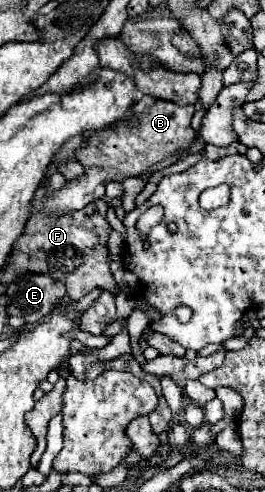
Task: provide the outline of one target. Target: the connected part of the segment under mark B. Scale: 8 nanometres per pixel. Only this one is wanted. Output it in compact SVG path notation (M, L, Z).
M145 95L135 103L133 111L139 117L137 127L129 127L121 123L119 127L111 127L107 131L93 131L87 139L87 145L75 149L75 159L83 165L85 173L79 179L71 181L73 191L67 191L67 183L65 183L65 187L53 193L51 197L37 197L33 205L33 213L41 209L51 209L53 213L81 209L93 199L101 199L105 195L105 185L109 181L121 183L127 177L139 177L161 159L177 151L189 149L189 145L195 139L195 131L191 129L191 117L195 113L193 105L179 107L171 101L161 101Z

